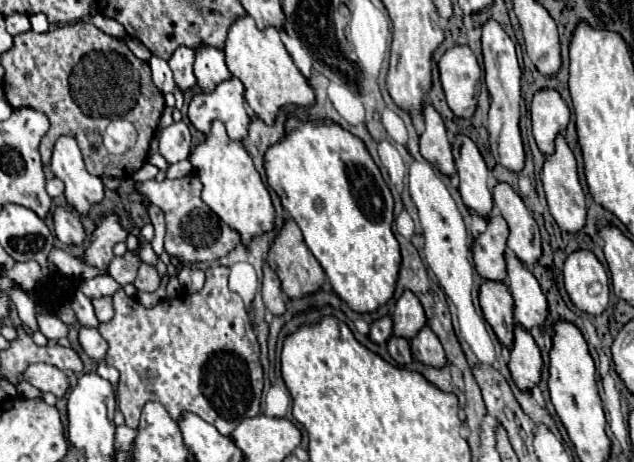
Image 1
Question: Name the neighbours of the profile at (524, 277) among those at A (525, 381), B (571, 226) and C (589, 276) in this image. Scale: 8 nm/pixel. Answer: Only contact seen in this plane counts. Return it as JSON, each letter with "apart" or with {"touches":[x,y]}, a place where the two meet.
{"A":{"touches":[523,328]},"B":"apart","C":"apart"}

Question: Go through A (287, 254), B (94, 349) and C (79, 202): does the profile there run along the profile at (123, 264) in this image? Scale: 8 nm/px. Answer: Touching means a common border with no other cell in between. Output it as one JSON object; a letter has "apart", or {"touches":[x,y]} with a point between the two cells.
{"A":"apart","B":"apart","C":"apart"}

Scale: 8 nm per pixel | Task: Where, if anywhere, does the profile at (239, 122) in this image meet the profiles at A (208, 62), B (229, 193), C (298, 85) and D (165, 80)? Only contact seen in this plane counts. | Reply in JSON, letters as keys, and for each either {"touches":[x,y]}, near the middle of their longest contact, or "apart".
{"A":{"touches":[214,86]},"B":{"touches":[225,130]},"C":{"touches":[243,93]},"D":"apart"}

